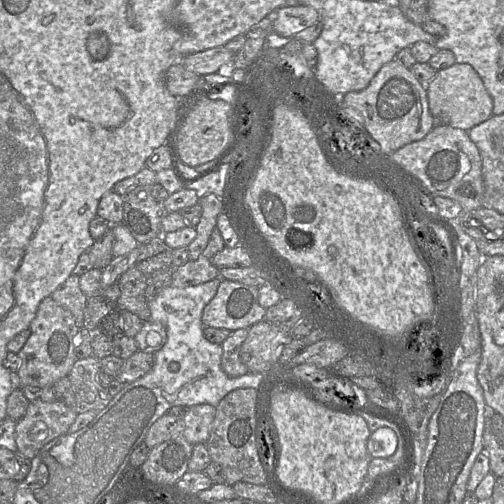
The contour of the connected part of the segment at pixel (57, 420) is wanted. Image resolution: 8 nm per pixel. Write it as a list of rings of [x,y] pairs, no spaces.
[[[57,399],[29,401],[26,414],[16,422],[16,453],[32,459],[45,444],[67,433],[77,415]]]

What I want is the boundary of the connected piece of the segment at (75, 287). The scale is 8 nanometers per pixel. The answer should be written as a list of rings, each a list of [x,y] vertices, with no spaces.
[[[71,274],[58,288],[52,293],[51,297],[61,306],[68,309],[74,316],[76,324],[83,328],[85,308],[89,298],[80,288],[80,277]]]

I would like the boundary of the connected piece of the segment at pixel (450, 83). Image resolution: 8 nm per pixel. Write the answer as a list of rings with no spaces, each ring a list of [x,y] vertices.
[[[455,63],[446,69],[437,71],[426,91],[429,110],[435,119],[435,126],[436,124],[446,124],[469,131],[493,115],[493,99],[480,76],[469,64]]]

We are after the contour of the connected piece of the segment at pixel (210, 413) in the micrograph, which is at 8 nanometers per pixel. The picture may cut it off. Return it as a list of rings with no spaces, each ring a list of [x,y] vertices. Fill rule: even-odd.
[[[198,404],[187,408],[183,418],[185,430],[182,434],[190,444],[207,442],[215,412],[216,407],[210,404]]]

